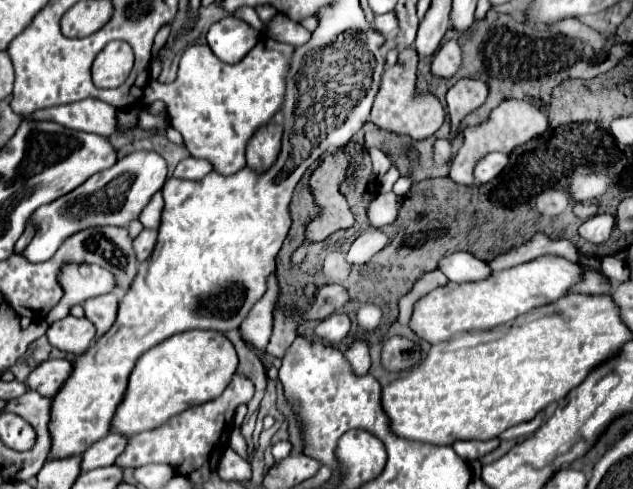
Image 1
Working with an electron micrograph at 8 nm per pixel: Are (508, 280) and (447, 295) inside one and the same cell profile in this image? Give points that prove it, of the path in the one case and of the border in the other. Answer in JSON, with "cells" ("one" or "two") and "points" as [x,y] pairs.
{"cells":"one","points":[[482,298]]}

